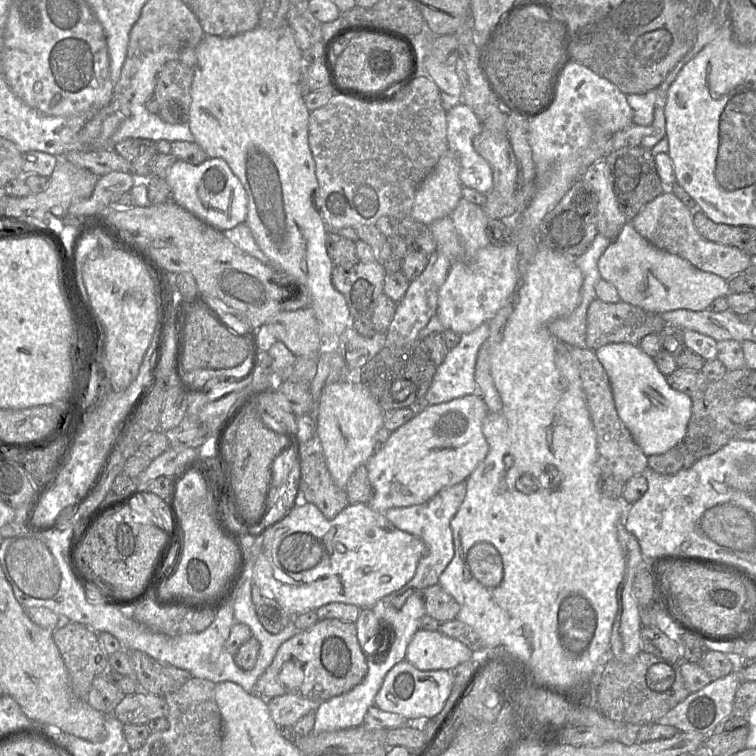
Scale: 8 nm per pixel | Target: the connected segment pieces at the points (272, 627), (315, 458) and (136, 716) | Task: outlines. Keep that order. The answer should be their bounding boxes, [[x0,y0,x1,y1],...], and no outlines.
[[251,581,292,633],[297,454,349,519],[113,690,167,724]]

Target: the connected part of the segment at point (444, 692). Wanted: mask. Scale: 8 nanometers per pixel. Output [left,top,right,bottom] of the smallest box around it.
[374,659,453,722]

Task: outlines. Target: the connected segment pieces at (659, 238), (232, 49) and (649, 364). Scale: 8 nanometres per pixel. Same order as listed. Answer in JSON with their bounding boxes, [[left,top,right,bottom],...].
[[628,191,755,280],[188,24,353,350],[596,343,692,457]]

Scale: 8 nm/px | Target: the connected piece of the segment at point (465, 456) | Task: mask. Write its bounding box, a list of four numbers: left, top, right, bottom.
[366,393,489,513]

